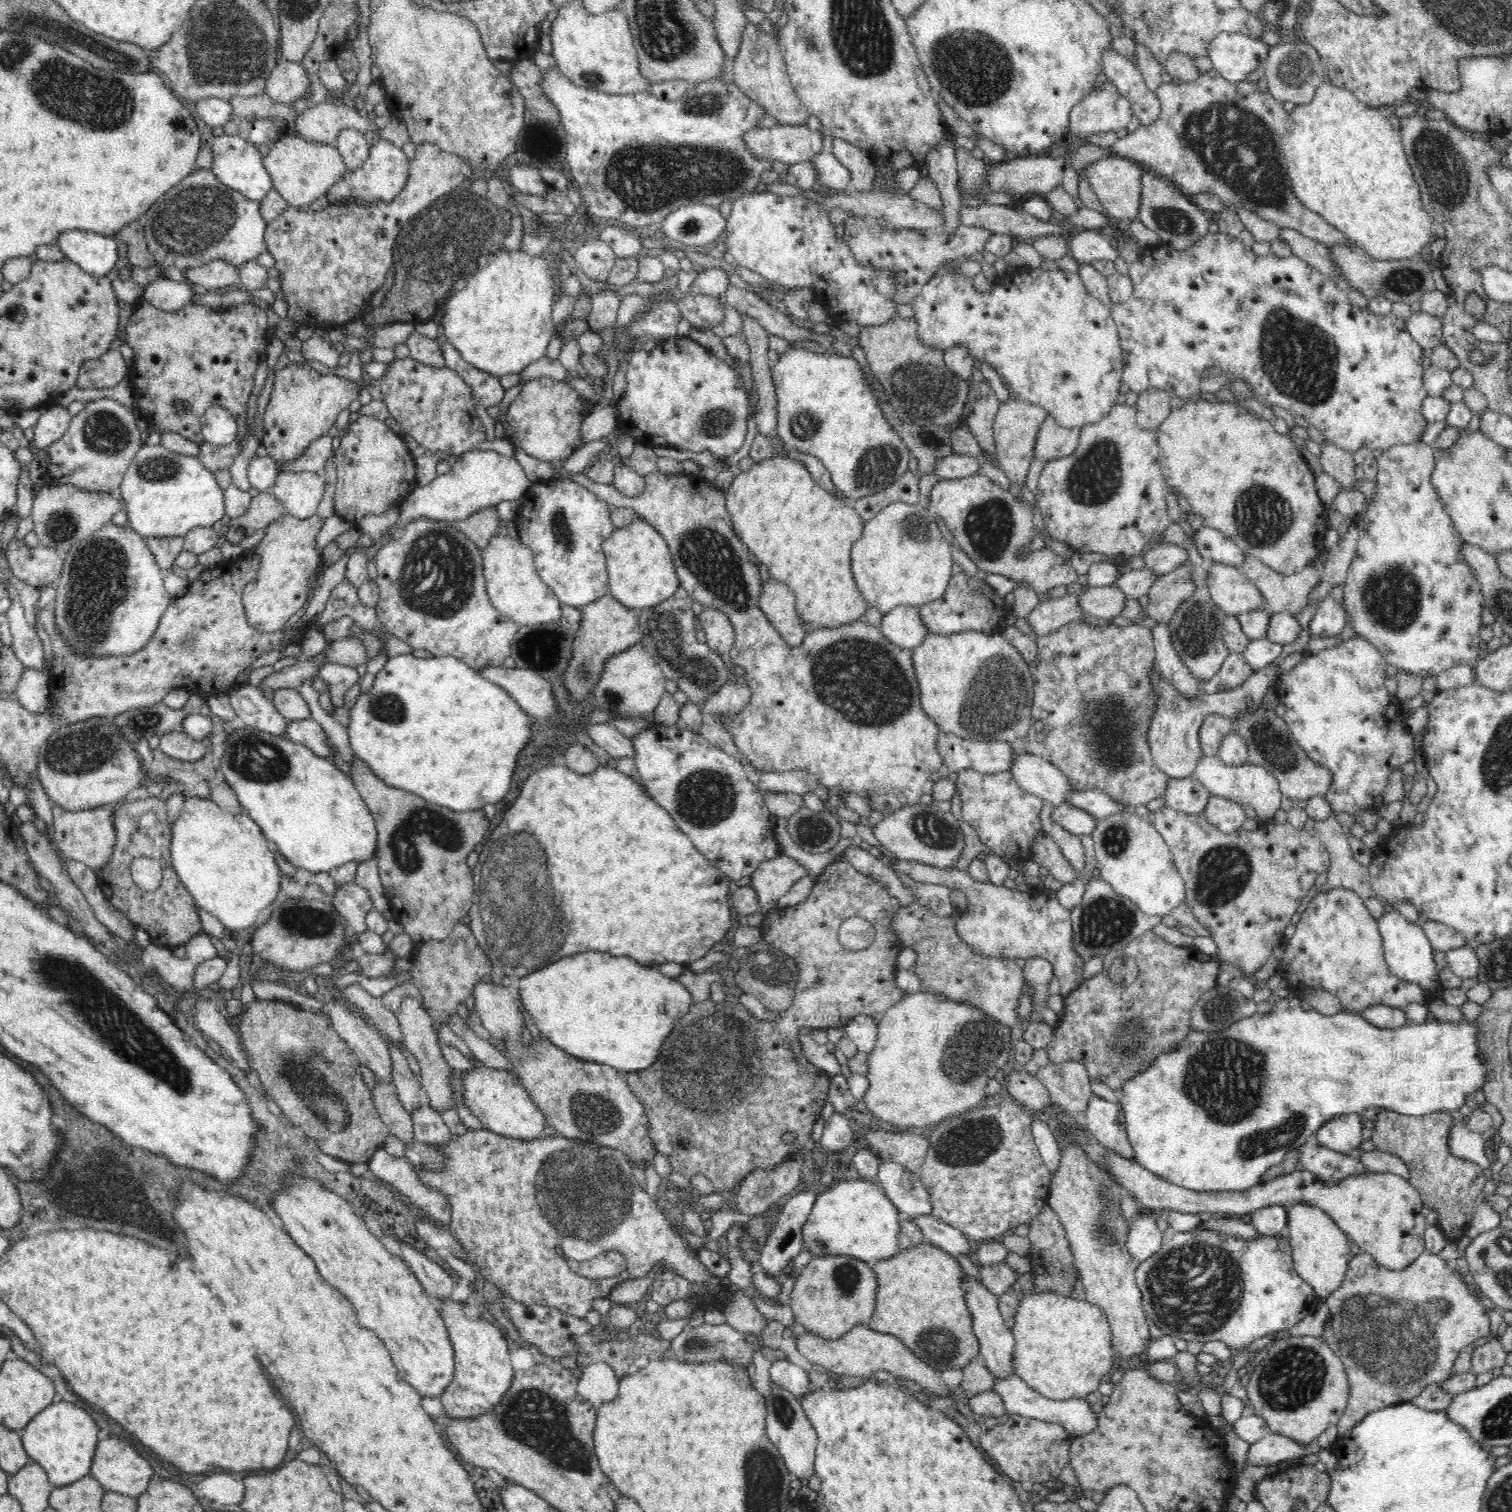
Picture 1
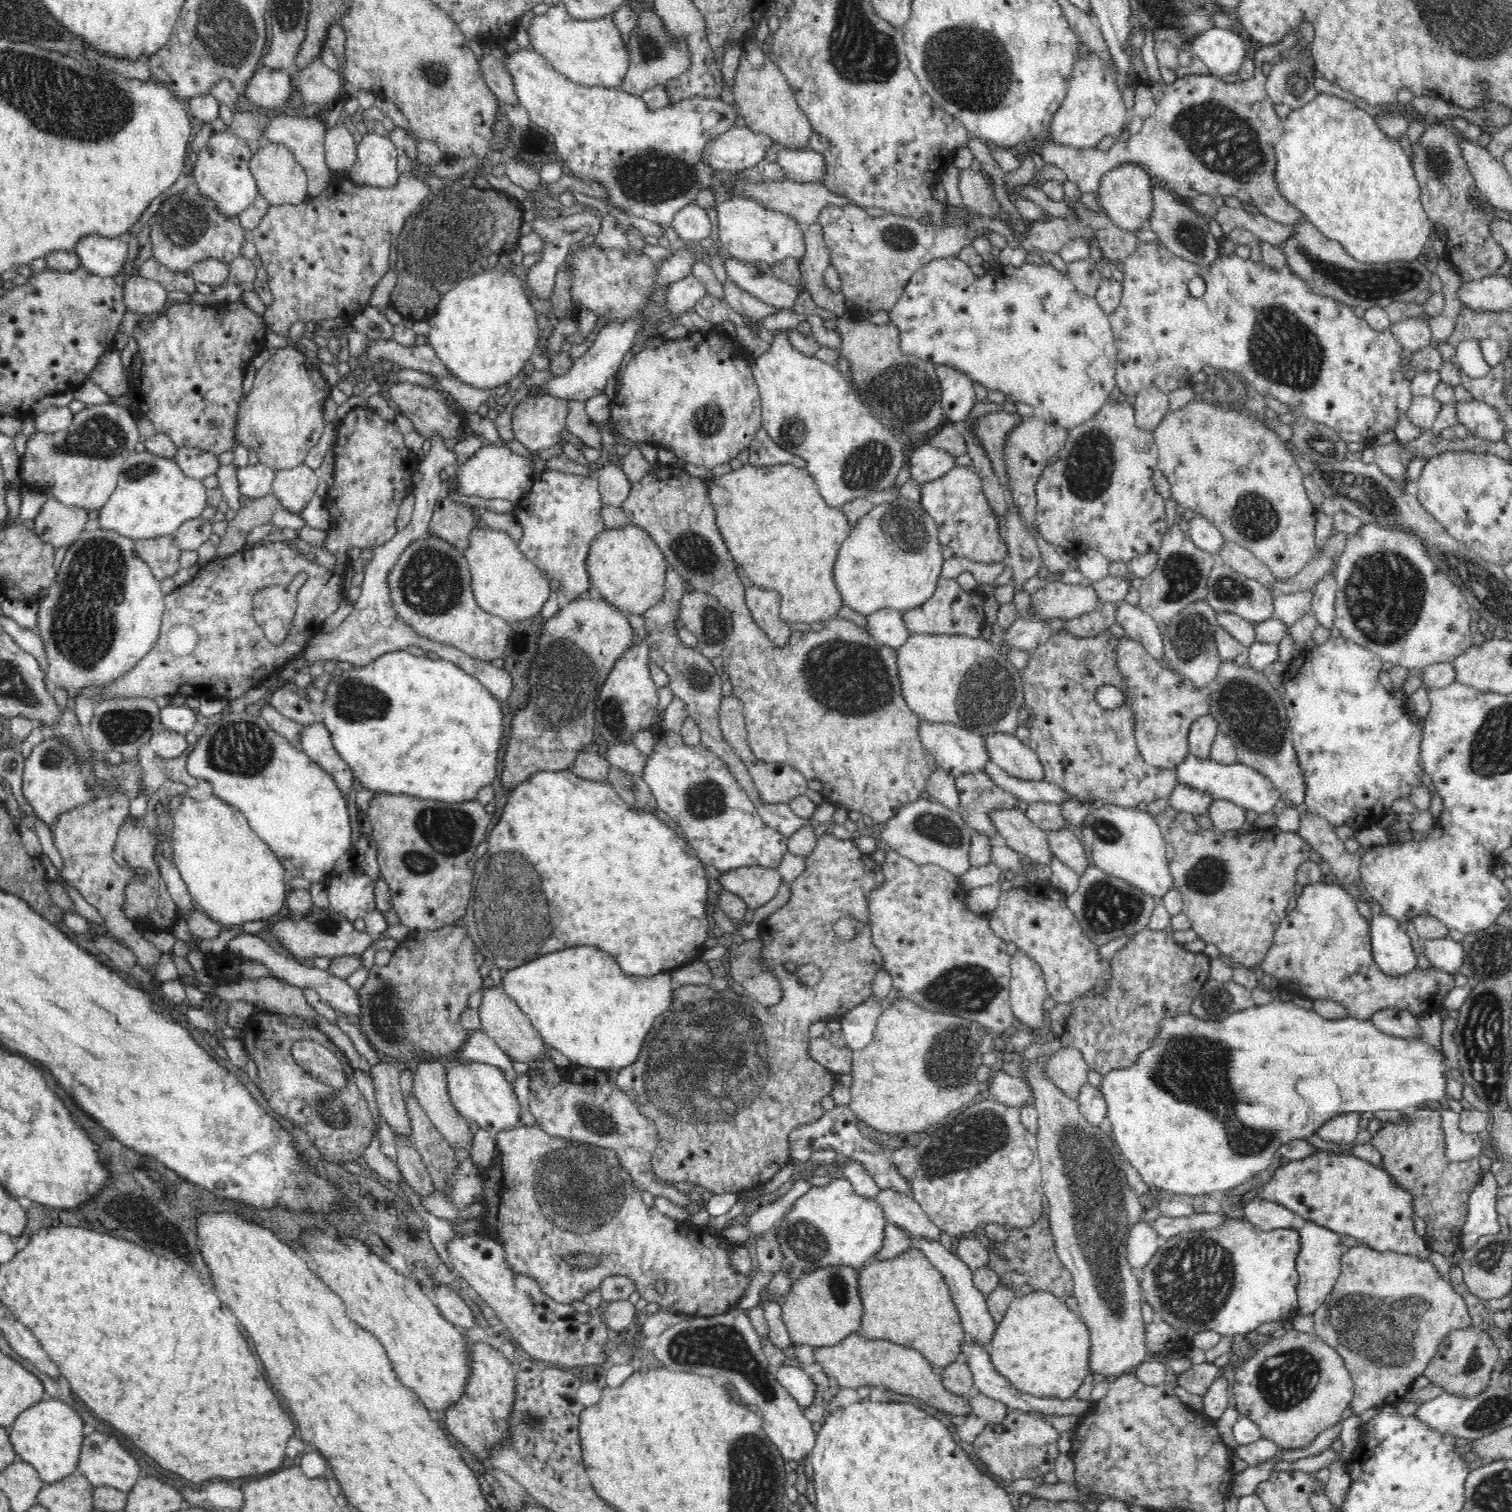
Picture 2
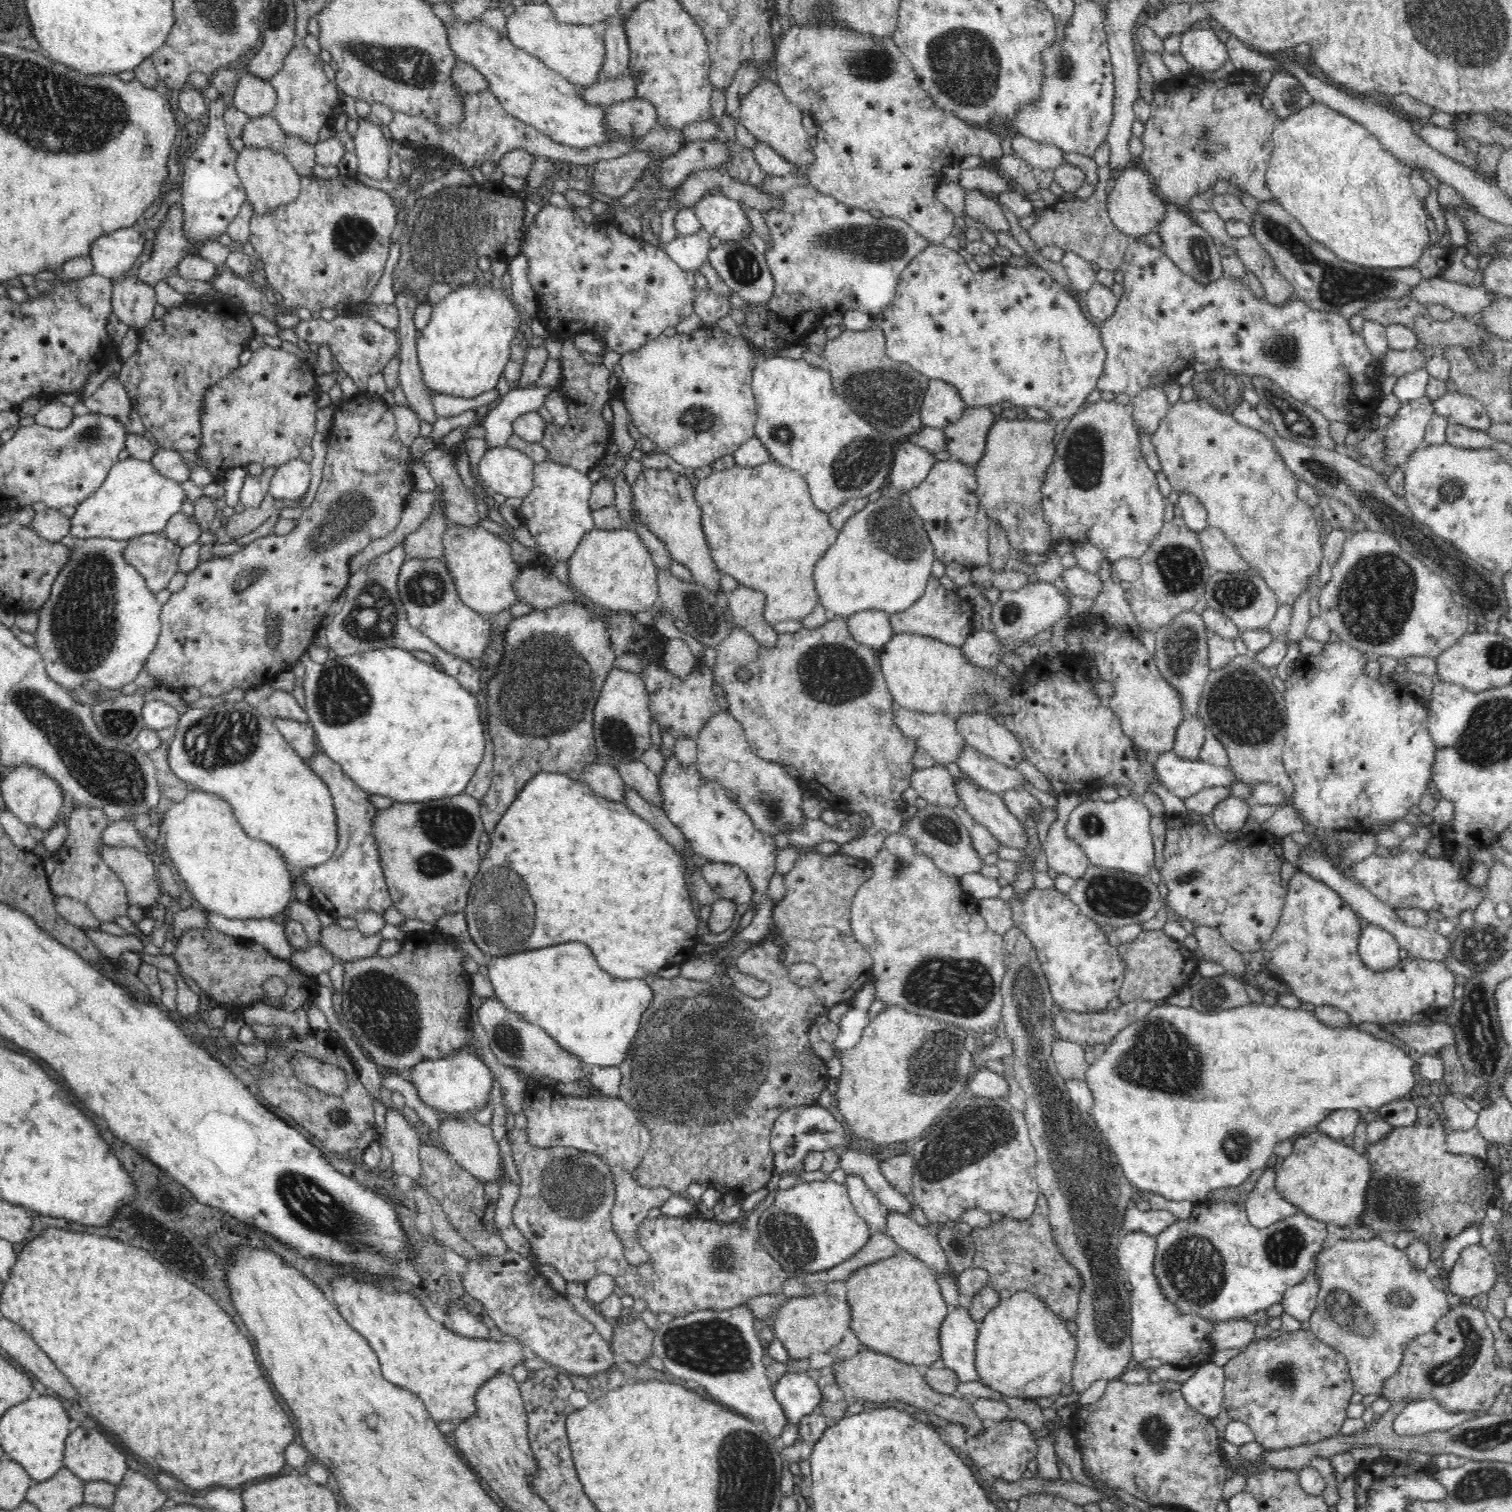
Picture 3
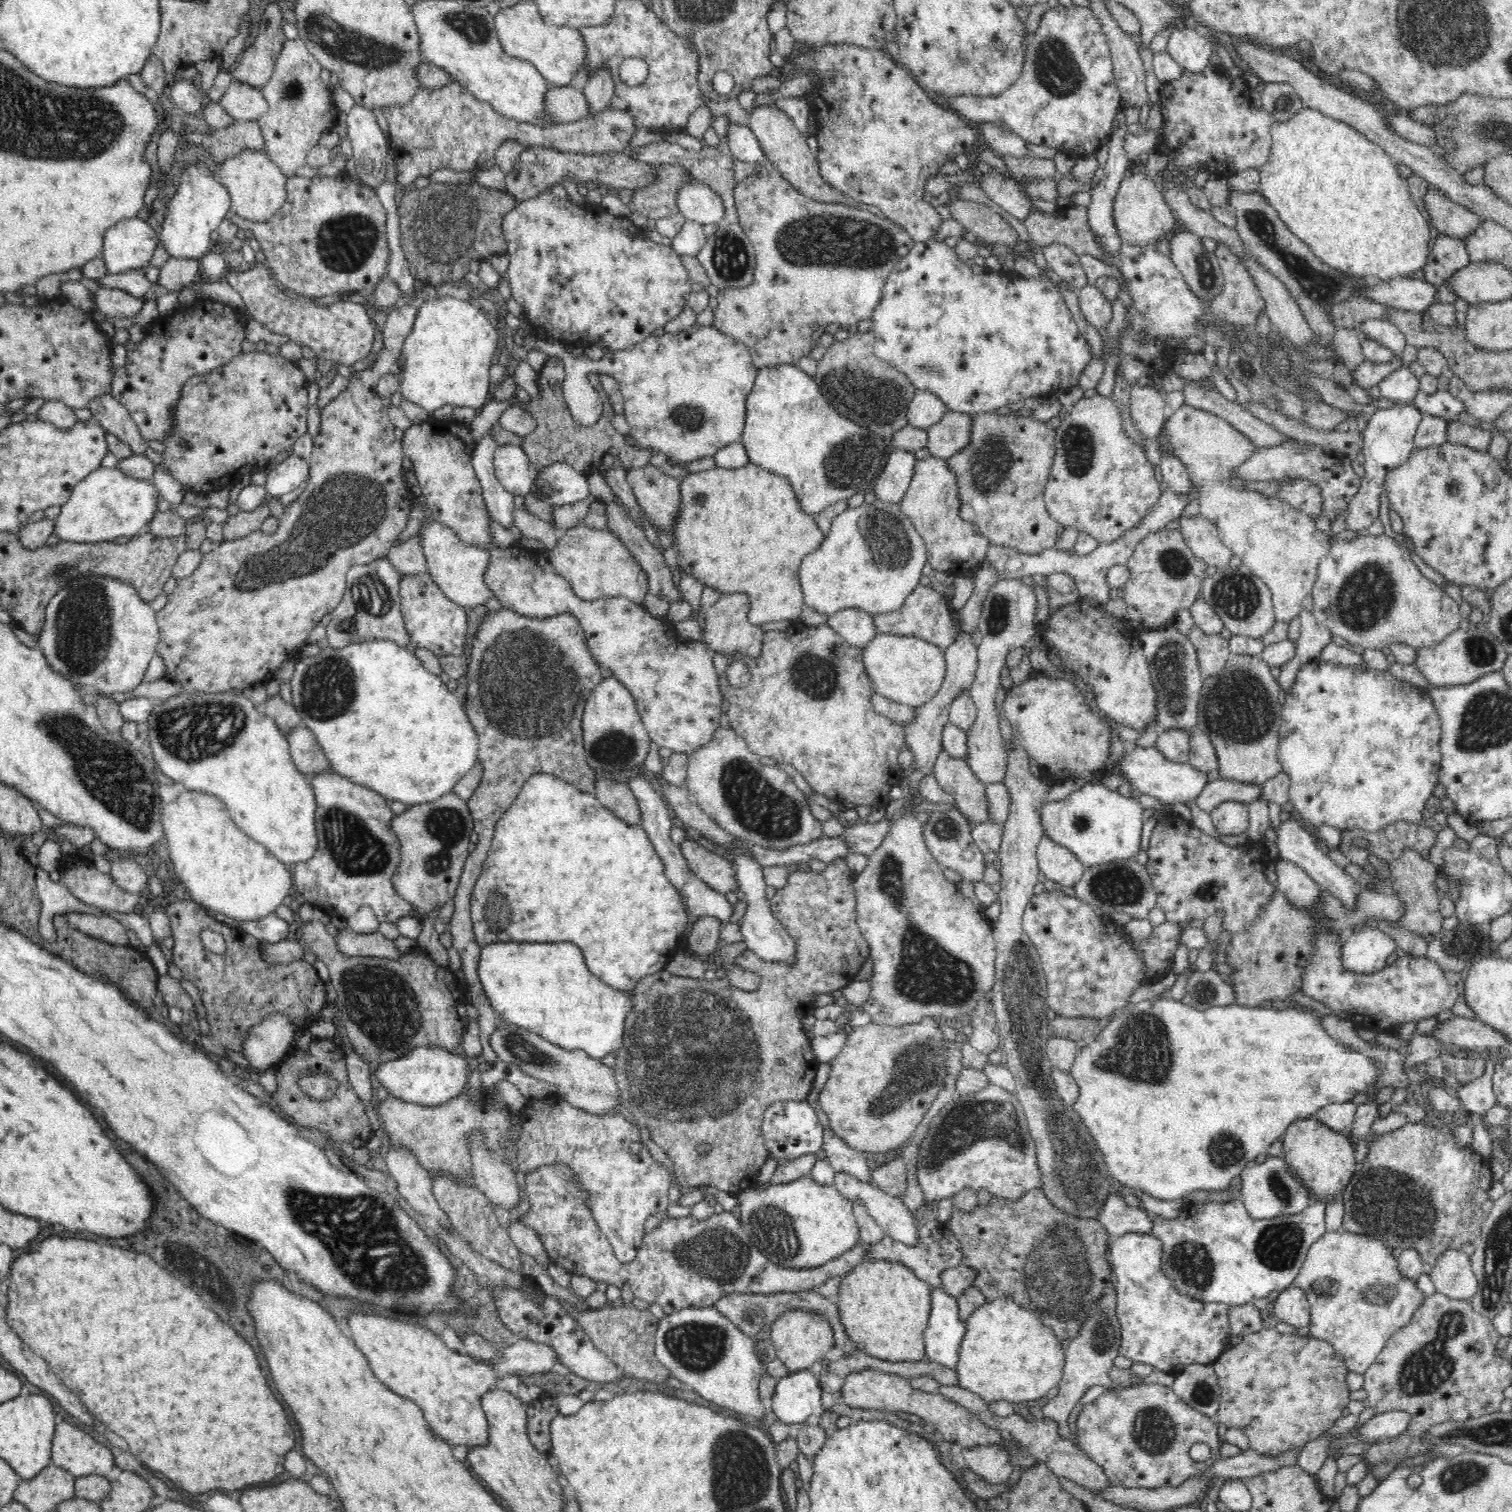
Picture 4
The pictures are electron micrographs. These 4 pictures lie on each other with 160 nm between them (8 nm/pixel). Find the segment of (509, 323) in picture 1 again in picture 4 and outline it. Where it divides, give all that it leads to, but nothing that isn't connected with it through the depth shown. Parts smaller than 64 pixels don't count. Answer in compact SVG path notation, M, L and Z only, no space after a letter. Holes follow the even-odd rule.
M444 295L437 299L421 301L417 304L416 320L413 321L412 332L406 336L401 354L406 358L406 367L403 380L400 384L402 398L410 400L418 406L422 406L433 418L434 411L442 408L445 404L456 406L470 406L478 411L486 404L490 397L489 371L491 370L492 356L499 354L500 345L498 329L492 319L486 319L484 310L474 301L456 299Z

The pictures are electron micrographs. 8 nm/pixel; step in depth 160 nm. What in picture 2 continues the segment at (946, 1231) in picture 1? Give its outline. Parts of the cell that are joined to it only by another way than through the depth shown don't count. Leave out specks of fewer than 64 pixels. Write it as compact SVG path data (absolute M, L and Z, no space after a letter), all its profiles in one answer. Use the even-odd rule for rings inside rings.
M879 1190L877 1201L889 1223L896 1223L906 1233L940 1240L940 1229L929 1218L924 1209L913 1199L897 1190Z

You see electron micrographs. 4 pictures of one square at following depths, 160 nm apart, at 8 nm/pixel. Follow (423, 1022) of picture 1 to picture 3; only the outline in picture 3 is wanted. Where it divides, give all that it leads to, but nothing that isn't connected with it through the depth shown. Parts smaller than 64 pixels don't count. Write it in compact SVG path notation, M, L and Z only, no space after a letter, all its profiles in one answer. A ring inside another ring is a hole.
M465 1114L455 1118L442 1119L437 1130L440 1133L440 1144L464 1170L482 1184L508 1182L508 1175L500 1158L499 1145L492 1135L489 1125L482 1125L474 1119L473 1114Z

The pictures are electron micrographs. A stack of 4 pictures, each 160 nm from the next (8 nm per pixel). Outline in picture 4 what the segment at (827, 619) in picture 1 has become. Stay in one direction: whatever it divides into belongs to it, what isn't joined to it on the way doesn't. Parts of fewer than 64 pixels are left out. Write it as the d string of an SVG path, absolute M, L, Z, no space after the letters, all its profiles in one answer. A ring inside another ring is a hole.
M749 463L742 468L727 469L715 467L713 469L690 473L688 478L682 480L682 504L677 502L677 512L673 516L673 522L668 526L668 544L672 544L667 557L673 565L673 571L679 576L684 576L684 580L696 580L700 588L708 588L708 592L744 593L749 598L748 622L761 625L764 622L775 622L779 625L786 625L799 620L800 613L804 608L804 599L801 596L800 583L797 582L797 569L800 568L801 561L814 549L820 546L824 540L824 533L820 527L813 522L811 514L800 510L797 506L796 496L793 489L780 475L774 475L770 471Z

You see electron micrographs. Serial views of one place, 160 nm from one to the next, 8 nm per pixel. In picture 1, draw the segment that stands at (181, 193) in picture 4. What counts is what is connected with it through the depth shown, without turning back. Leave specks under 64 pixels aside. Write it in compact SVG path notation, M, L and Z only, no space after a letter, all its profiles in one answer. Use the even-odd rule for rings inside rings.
M221 135L212 137L209 146L213 152L213 167L209 170L217 182L223 184L233 192L237 192L243 198L250 200L262 200L270 190L272 182L269 180L268 171L262 163L262 155L254 145L236 135Z

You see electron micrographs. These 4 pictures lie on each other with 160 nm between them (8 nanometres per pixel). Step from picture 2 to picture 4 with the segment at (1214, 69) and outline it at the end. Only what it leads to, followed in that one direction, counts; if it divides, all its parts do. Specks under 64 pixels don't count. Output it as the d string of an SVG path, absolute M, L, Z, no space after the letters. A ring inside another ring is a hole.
M1191 28L1170 32L1166 51L1182 66L1183 70L1190 73L1203 72L1210 66L1212 47L1209 46L1208 39Z

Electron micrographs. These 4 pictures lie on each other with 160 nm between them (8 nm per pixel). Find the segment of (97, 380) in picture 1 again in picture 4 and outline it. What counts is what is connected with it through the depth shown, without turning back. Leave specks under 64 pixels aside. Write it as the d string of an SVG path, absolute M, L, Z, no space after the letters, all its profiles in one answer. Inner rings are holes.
M113 393L104 394L87 404L93 420L98 422L105 431L122 440L133 452L133 455L144 456L148 442L141 436L140 430L125 412L124 407L116 402Z

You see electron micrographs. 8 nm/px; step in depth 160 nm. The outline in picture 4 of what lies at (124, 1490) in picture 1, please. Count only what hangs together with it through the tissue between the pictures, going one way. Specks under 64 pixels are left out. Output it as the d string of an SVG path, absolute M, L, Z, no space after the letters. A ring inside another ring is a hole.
M64 1421L56 1424L52 1437L52 1449L50 1449L49 1457L52 1459L52 1464L70 1472L75 1478L80 1478L80 1476L88 1474L98 1474L106 1477L111 1468L115 1466L111 1451L106 1446L96 1442L92 1435L90 1436L90 1432L87 1430L82 1431L72 1423Z

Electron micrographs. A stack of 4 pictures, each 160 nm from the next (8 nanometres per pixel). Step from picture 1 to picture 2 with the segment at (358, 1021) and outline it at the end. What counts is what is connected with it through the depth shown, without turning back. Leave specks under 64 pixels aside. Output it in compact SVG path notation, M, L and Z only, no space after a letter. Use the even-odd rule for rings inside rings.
M380 1059L370 1068L377 1107L381 1118L391 1126L394 1134L411 1136L411 1124L402 1091L400 1091L400 1072L397 1067Z

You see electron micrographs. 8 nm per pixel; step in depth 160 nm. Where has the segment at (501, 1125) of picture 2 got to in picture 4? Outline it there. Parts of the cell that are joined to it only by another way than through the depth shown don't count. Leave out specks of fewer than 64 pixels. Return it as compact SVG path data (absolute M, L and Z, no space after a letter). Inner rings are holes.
M422 1045L414 1047L404 1057L380 1061L376 1078L394 1094L394 1097L414 1104L438 1105L460 1093L461 1086L469 1079L468 1072L470 1066L465 1057L454 1055L446 1049L428 1048Z

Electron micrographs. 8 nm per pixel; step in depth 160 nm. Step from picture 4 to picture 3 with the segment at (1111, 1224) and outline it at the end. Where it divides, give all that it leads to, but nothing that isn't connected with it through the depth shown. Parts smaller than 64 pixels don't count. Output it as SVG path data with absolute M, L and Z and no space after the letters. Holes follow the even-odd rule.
M1132 1204L1124 1208L1121 1213L1120 1230L1124 1233L1130 1231L1142 1231L1152 1236L1157 1236L1162 1229L1172 1224L1178 1217L1168 1211L1150 1209L1148 1211L1140 1211L1132 1208Z

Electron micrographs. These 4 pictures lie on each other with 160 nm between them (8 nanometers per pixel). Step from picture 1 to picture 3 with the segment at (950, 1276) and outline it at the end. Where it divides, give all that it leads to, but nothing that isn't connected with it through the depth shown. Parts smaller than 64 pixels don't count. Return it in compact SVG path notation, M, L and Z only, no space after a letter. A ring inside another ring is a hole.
M908 1251L856 1269L846 1279L851 1329L870 1350L927 1368L941 1359L938 1330L948 1314L939 1283L934 1271Z

